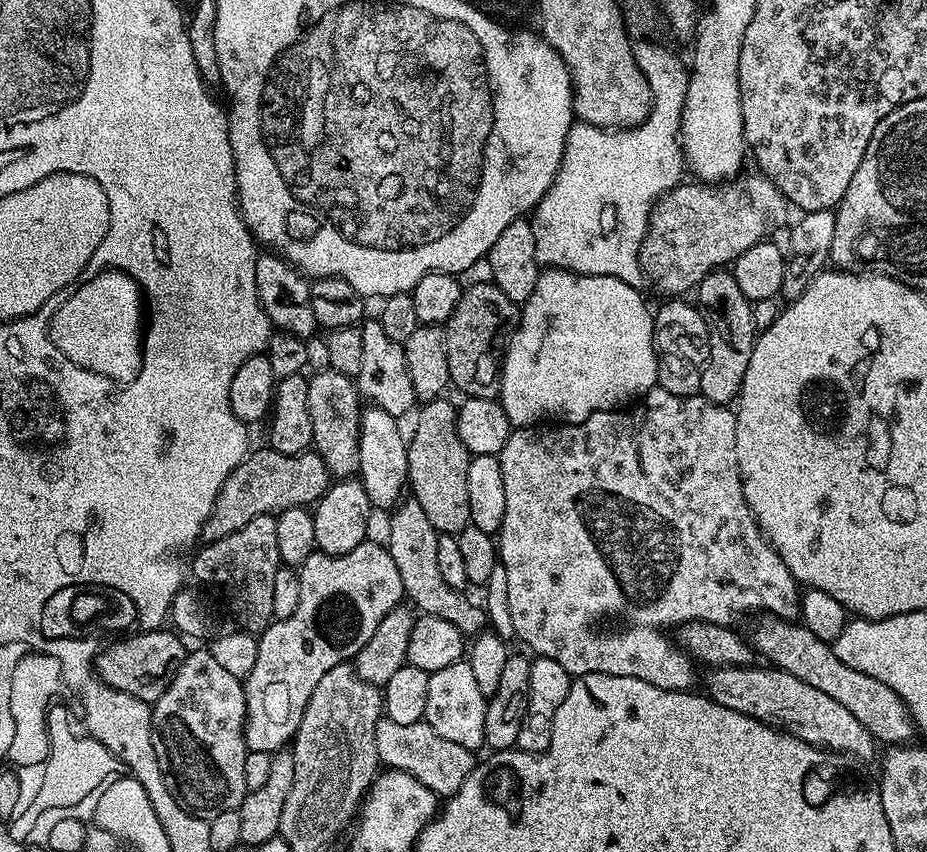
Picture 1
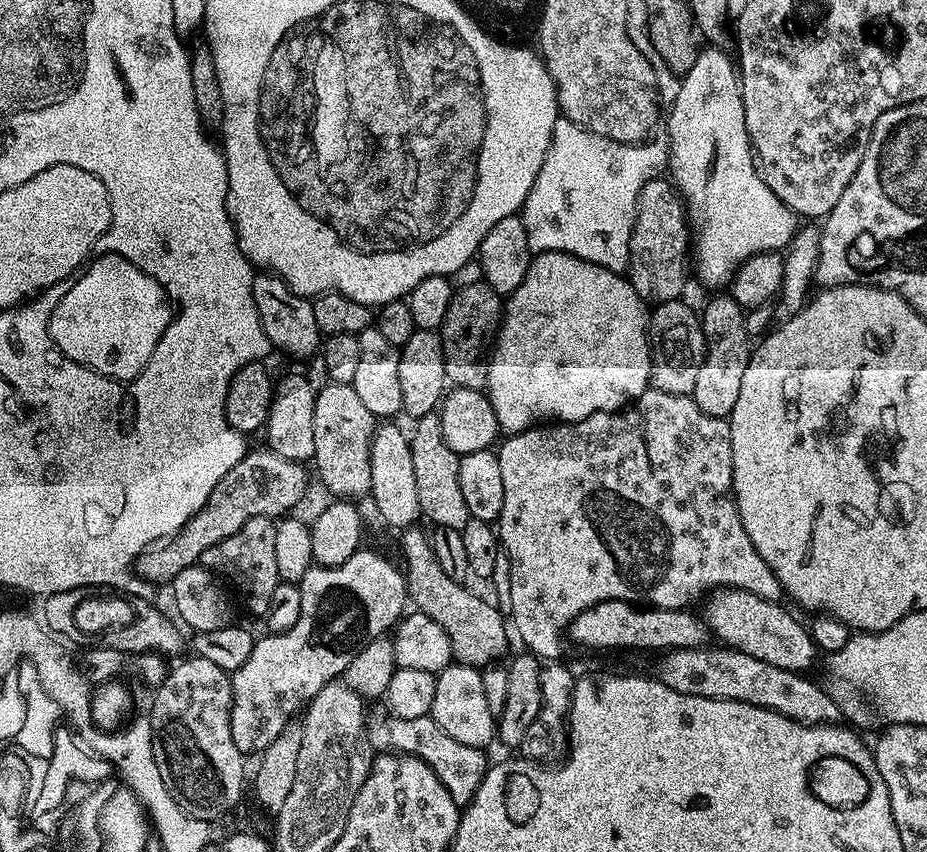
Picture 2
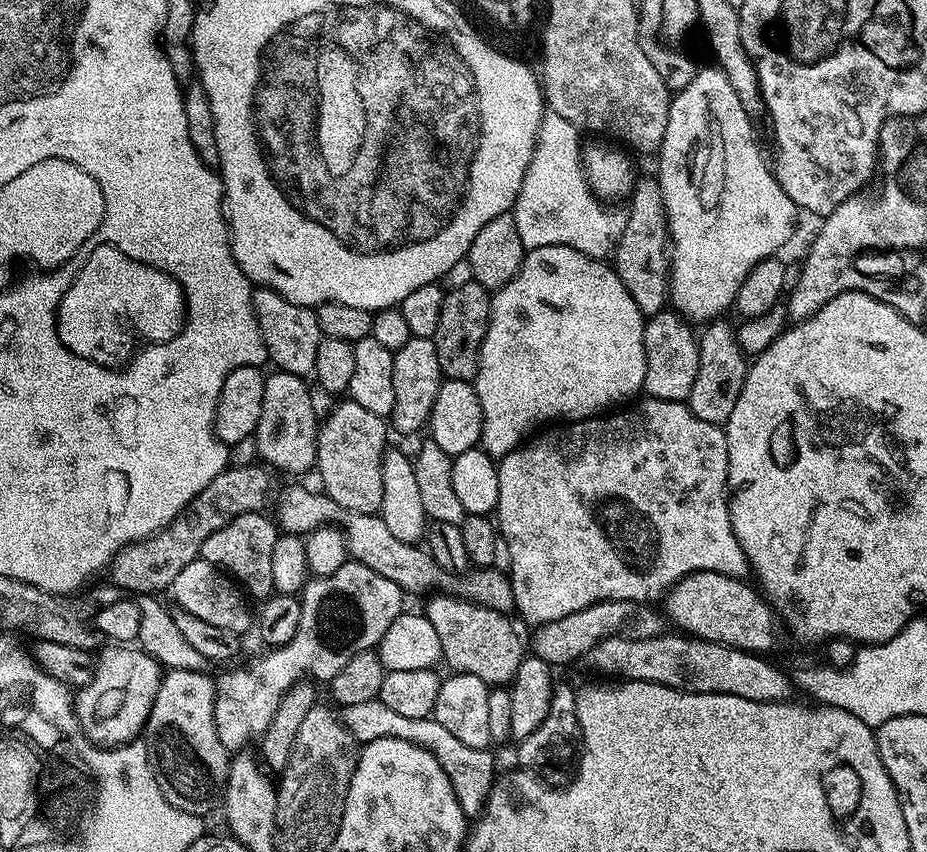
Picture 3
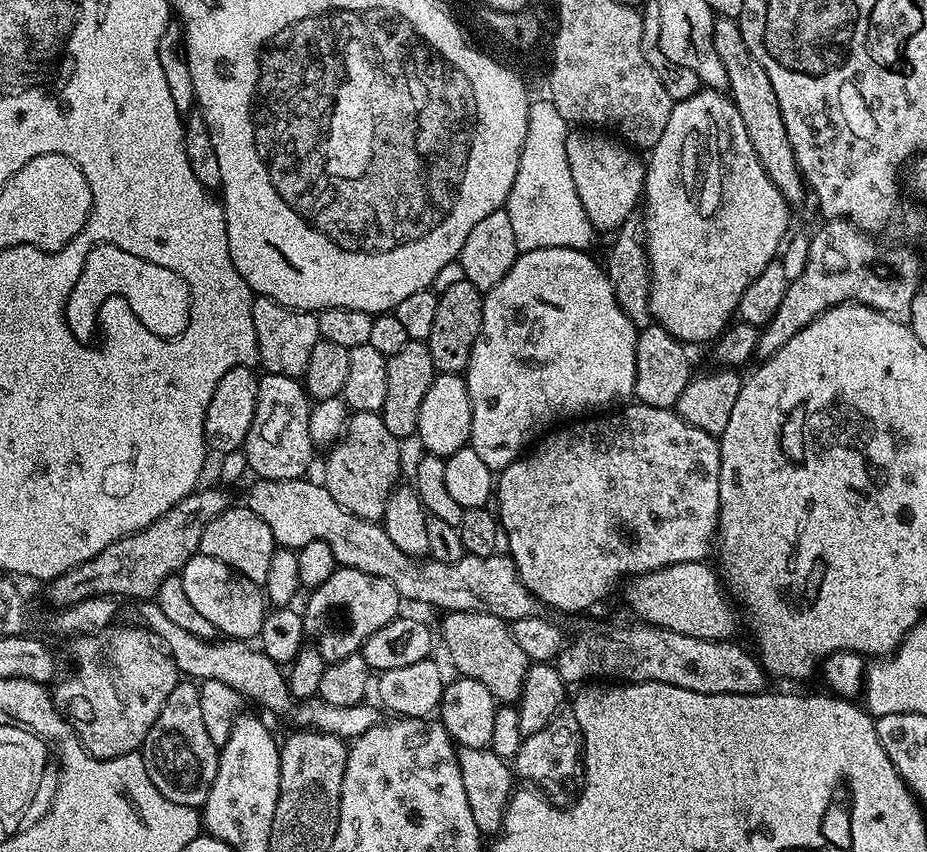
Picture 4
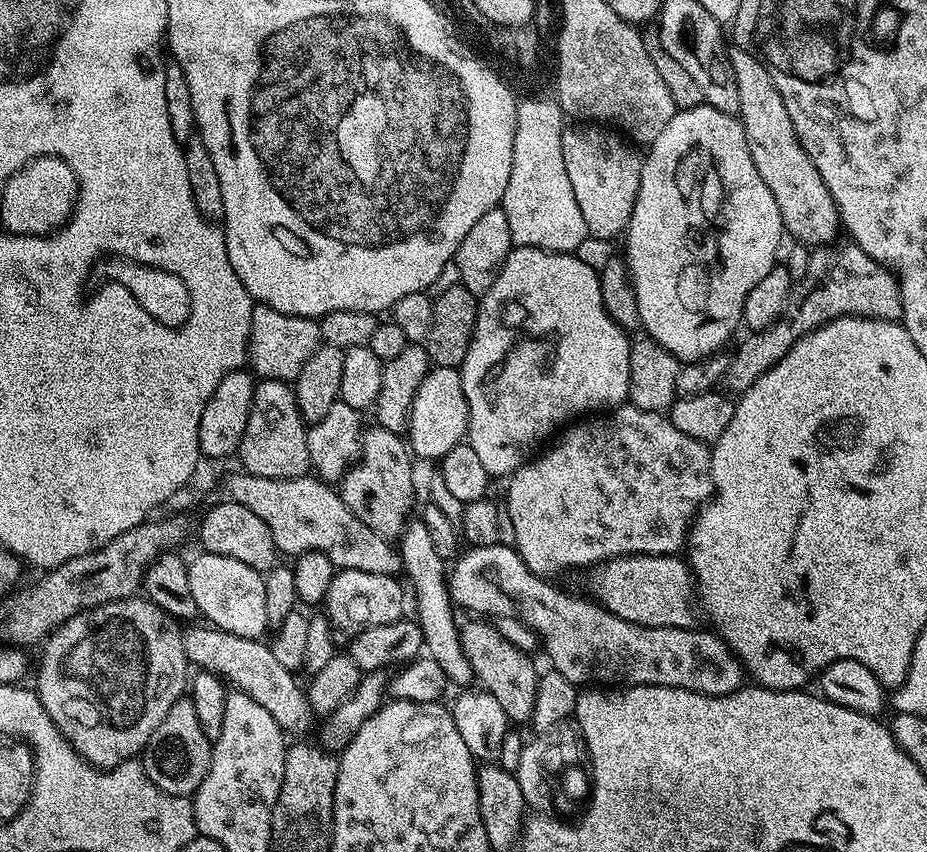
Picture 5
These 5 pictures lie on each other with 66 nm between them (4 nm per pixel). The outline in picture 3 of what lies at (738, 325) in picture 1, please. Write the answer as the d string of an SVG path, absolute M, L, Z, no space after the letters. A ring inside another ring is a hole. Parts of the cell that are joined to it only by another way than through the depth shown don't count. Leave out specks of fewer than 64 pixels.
M717 318L705 327L708 329L704 333L699 333L698 374L694 378L694 386L690 386L690 394L686 401L694 418L702 418L702 422L721 426L727 425L730 413L738 402L738 394L742 394L742 386L746 382L750 367L736 341L736 328L728 325L726 321L727 319Z

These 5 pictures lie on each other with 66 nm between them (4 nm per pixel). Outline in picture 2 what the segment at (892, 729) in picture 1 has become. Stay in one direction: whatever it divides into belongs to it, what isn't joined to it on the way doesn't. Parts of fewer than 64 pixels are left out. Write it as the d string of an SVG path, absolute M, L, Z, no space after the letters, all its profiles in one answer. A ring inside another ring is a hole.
M718 588L707 597L708 605L704 608L702 619L716 636L721 645L750 654L758 662L770 662L782 670L801 674L807 673L808 667L818 657L818 649L812 641L812 633L804 628L783 608L783 603L767 600L758 594L750 594L741 588Z

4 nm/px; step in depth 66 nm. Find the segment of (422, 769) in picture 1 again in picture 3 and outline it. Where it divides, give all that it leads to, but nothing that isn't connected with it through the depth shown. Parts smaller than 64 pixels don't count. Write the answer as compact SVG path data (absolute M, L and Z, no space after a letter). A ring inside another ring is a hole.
M378 698L370 702L358 702L357 704L346 704L342 708L342 719L344 725L350 730L350 734L361 745L374 742L378 738L402 738L406 742L414 742L435 754L442 770L446 770L446 776L454 786L454 794L458 798L458 806L462 806L465 814L479 814L484 811L488 802L488 795L495 782L498 769L492 761L491 751L488 748L475 748L466 746L466 742L458 742L450 730L442 727L442 722L431 718L402 718L386 702Z

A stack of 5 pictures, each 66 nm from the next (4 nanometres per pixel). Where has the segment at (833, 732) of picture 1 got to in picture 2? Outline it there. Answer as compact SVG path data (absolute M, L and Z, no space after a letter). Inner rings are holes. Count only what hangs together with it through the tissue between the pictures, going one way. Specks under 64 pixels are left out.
M727 646L674 648L659 658L658 679L666 686L687 696L709 696L715 700L737 700L774 710L803 724L831 724L841 719L840 707L807 675L758 662L750 654L742 654Z

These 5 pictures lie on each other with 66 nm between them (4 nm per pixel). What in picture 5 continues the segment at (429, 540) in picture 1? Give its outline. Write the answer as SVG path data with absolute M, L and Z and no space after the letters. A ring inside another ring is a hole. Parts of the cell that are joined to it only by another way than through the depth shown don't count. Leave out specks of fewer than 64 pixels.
M468 618L459 625L460 645L472 667L473 677L480 680L483 691L494 694L513 725L527 725L532 718L534 698L538 694L540 676L529 653L512 645L498 632L492 622L484 618Z

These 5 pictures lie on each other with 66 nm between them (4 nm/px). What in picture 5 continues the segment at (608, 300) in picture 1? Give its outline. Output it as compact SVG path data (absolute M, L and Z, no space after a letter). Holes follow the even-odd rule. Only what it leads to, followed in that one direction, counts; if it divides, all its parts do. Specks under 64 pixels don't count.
M513 247L512 251L508 253L498 278L494 278L494 286L490 286L490 290L486 290L483 296L479 297L476 310L476 325L470 342L470 350L466 350L466 358L460 363L459 369L462 378L462 390L466 394L466 402L468 403L468 434L466 442L472 447L474 454L478 454L482 466L486 466L489 477L511 477L512 473L518 471L529 457L545 443L543 440L552 431L555 433L557 430L563 429L565 425L575 421L577 418L584 418L589 414L604 414L609 410L615 410L628 400L630 346L632 340L629 333L619 328L610 318L610 314L606 314L606 306L602 302L599 271L595 267L592 269L586 261L579 260L578 257L579 255L566 252L547 252L544 248Z

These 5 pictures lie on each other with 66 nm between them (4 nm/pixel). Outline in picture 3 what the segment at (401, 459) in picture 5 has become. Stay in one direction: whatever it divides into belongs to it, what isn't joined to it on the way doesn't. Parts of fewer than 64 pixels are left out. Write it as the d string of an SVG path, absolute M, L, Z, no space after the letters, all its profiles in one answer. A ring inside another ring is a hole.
M351 398L335 405L319 421L316 433L316 466L324 483L323 495L338 502L346 512L379 513L382 502L382 458L389 447L389 425L385 417L370 414Z

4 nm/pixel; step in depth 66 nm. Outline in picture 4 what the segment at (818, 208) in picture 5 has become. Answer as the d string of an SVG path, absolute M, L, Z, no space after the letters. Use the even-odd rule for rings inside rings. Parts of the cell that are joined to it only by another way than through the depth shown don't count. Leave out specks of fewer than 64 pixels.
M717 15L712 38L714 51L718 53L718 58L722 58L722 66L726 66L727 91L738 114L742 114L746 134L750 134L754 154L758 154L758 162L762 162L770 182L778 186L789 205L796 206L804 192L806 196L806 185L800 175L800 168L796 165L794 150L786 138L782 114L778 110L778 98L774 94L774 86L770 86L770 74L766 74L766 70L762 70L762 62L750 54L750 46L746 46L746 38L742 38L740 25L733 17Z

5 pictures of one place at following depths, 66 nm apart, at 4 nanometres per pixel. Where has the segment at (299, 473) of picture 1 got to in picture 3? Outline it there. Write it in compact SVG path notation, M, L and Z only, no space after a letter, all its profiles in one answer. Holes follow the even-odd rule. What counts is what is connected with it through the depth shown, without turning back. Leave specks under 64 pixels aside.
M255 463L225 468L161 532L155 532L145 540L135 540L134 543L127 544L111 562L111 583L125 593L142 596L160 594L163 588L164 591L171 589L174 578L182 574L182 569L190 566L190 562L200 559L202 542L206 542L210 534L222 530L226 522L242 514L261 511L265 507L263 504L268 499L273 499L273 473L263 463Z

